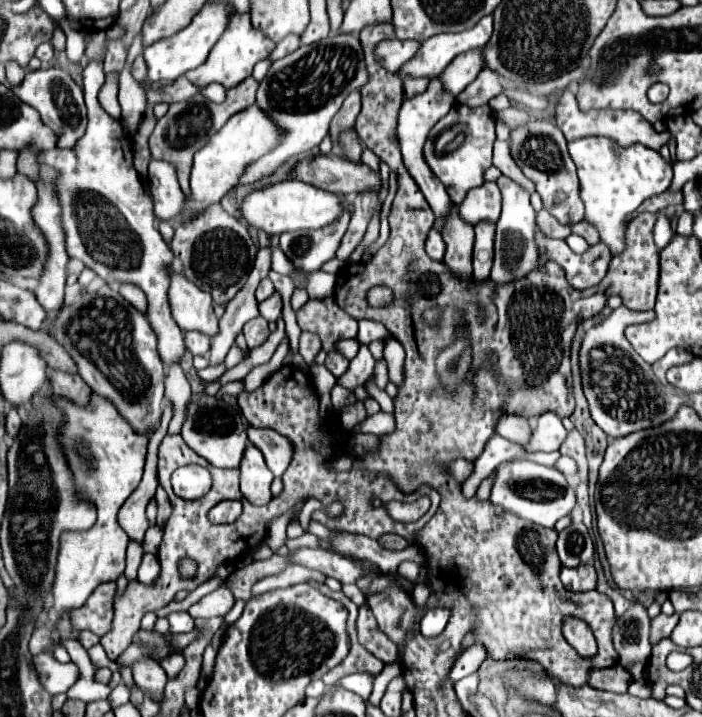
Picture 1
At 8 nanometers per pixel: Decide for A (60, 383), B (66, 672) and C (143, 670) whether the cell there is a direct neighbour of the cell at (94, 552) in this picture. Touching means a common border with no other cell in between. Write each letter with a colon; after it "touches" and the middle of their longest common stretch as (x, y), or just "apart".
A: touches (73, 402)
B: touches (52, 656)
C: apart

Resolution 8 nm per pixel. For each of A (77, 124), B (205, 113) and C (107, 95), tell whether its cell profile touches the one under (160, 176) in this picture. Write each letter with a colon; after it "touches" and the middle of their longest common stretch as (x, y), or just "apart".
A: apart
B: touches (176, 172)
C: apart

